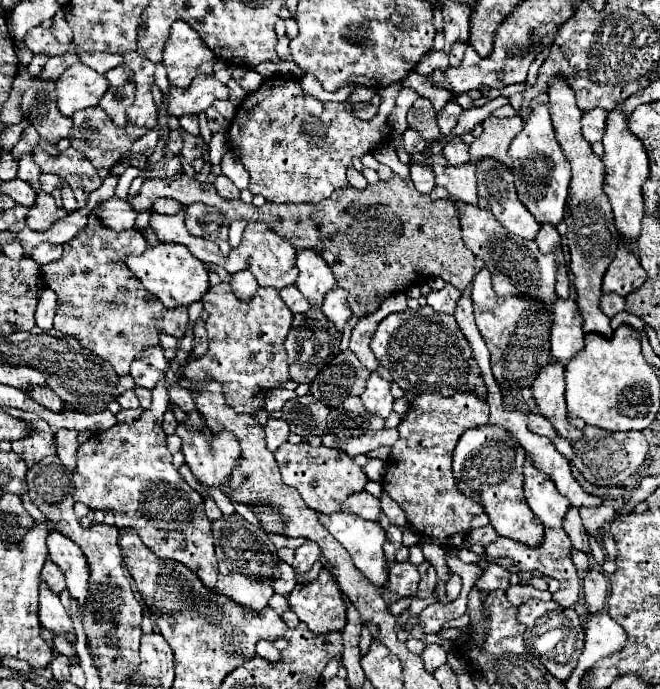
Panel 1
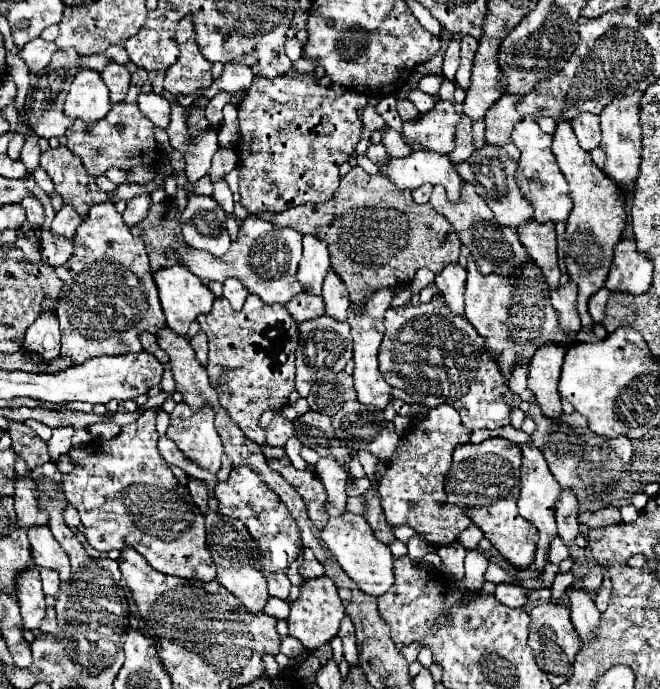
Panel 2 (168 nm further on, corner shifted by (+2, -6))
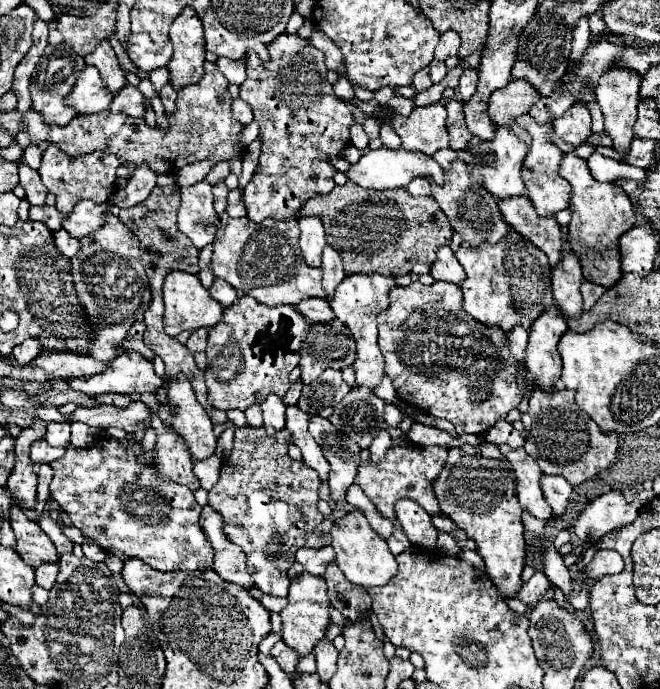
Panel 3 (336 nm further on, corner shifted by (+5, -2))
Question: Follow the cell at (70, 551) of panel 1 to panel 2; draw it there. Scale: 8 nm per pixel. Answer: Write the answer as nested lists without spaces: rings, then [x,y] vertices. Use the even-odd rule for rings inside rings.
[[[34,527],[28,533],[30,537],[30,551],[34,557],[34,563],[38,567],[46,569],[58,569],[62,583],[68,583],[70,577],[70,559],[68,555],[60,549],[60,543],[52,537],[50,527]]]

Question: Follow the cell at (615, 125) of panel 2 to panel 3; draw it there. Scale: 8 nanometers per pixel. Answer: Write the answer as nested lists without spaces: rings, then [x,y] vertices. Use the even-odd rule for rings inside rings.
[[[611,69],[601,75],[599,87],[595,91],[597,103],[599,103],[599,107],[603,111],[603,119],[605,119],[605,133],[611,137],[613,149],[621,157],[629,155],[629,147],[633,141],[633,125],[637,121],[637,105],[639,105],[639,85],[641,85],[641,77],[631,73],[629,69]]]

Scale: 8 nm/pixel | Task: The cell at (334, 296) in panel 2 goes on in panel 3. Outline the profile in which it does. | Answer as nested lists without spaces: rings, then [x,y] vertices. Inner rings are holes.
[[[325,247],[323,251],[323,263],[321,263],[321,273],[323,273],[323,289],[327,293],[327,301],[333,299],[333,293],[335,293],[335,287],[343,281],[345,277],[345,271],[341,267],[341,257],[339,253],[333,249],[333,247]]]

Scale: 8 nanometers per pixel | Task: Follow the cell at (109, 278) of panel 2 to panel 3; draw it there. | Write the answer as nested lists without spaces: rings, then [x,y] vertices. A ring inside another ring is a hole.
[[[107,211],[103,225],[81,239],[79,253],[71,259],[71,275],[77,299],[93,327],[89,357],[111,361],[119,355],[121,343],[133,323],[143,321],[143,313],[151,305],[151,285],[141,263],[141,247],[137,235],[123,221]]]

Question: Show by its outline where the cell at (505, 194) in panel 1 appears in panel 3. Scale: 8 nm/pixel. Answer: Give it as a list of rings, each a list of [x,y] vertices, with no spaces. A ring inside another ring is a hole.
[[[497,129],[495,137],[489,141],[483,141],[471,149],[465,151],[453,151],[453,149],[441,149],[435,153],[435,161],[447,169],[453,161],[461,159],[467,163],[467,169],[471,173],[471,179],[475,183],[481,183],[495,199],[509,199],[509,197],[521,197],[525,195],[525,185],[521,181],[521,167],[523,167],[523,157],[527,155],[527,145],[521,143],[509,129]]]

